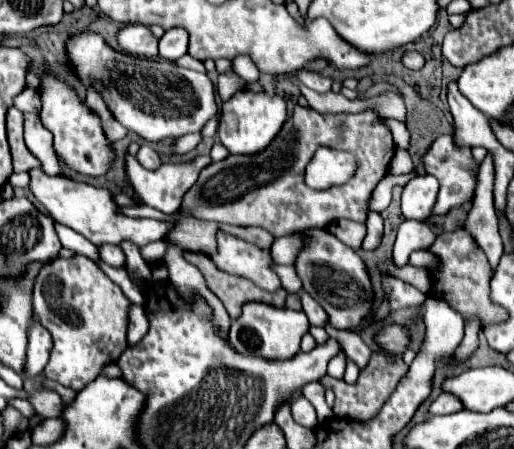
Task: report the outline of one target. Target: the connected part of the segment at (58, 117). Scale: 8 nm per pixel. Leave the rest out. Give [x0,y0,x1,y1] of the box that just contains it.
[38,74,116,176]

